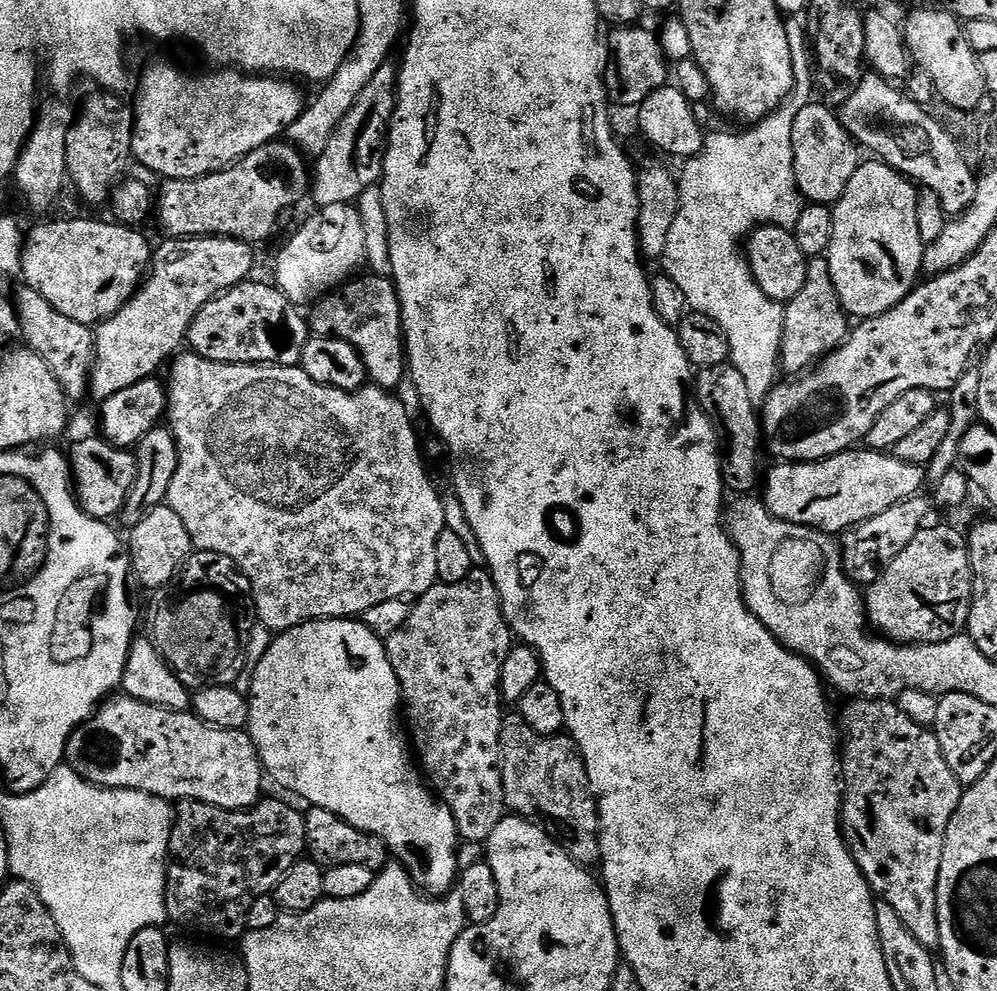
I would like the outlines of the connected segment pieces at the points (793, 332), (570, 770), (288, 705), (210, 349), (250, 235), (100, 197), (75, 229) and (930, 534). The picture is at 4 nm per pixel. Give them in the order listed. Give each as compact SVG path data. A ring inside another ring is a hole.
M824 256L811 257L806 270L806 283L802 286L802 290L798 290L798 294L794 294L794 298L784 304L784 337L780 347L780 367L785 373L789 372L789 377L799 377L807 373L825 353L839 348L849 336L850 320L834 290L834 278L830 278L827 259Z
M508 714L500 731L500 759L504 766L505 809L539 821L577 864L599 865L600 806L572 737L543 736L530 730L519 714Z
M363 619L311 620L279 633L266 650L266 654L262 654L262 662L258 662L258 666L254 670L252 685L246 697L249 706L246 731L252 737L254 746L260 755L260 763L264 765L265 773L271 779L273 776L286 791L301 796L306 802L305 805L326 810L330 814L342 818L350 826L377 836L389 853L408 869L408 875L411 876L412 881L421 892L433 898L439 898L453 891L458 880L458 837L454 814L450 814L448 807L440 803L439 799L430 791L429 785L414 759L413 749L401 728L402 720L398 715L402 708L400 687L398 678L394 674L394 666L390 666L385 641L379 640L364 624Z
M245 282L234 286L229 292L223 292L221 296L215 296L210 303L206 306L202 306L202 310L198 310L198 314L194 318L194 322L190 326L188 331L188 339L186 341L187 347L196 355L200 356L203 360L209 360L210 362L218 362L219 364L262 364L265 366L296 366L299 365L302 358L302 350L306 346L306 342L310 339L310 329L308 327L308 321L305 313L297 305L294 305L288 301L284 295L280 293L279 288L268 284L252 284L253 282Z
M273 142L262 146L258 150L254 150L250 154L246 154L236 164L231 164L228 168L222 169L221 172L215 172L209 176L203 176L197 180L165 180L158 188L158 199L154 204L155 215L160 215L160 224L168 231L167 235L172 238L191 238L194 236L229 236L232 240L242 240L245 244L259 246L263 240L268 240L276 232L276 223L280 220L280 215L283 214L287 208L292 208L299 202L303 196L307 197L310 192L310 172L304 169L306 163L305 157L301 155L297 149L293 148L287 142Z
M111 95L92 96L80 108L80 113L68 125L66 134L66 166L68 180L88 204L107 205L110 193L121 183L132 155L133 117L116 108Z
M56 220L53 224L40 224L29 232L27 229L20 249L19 275L24 276L23 283L38 290L38 294L42 294L54 310L66 314L66 318L89 326L99 326L126 306L145 279L154 251L143 231L105 220Z
M934 524L914 534L914 542L890 562L882 578L867 585L864 606L868 609L868 623L885 640L897 644L944 644L968 627L972 605L968 538L948 524Z

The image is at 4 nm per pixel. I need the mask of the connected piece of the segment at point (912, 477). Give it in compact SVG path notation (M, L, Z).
M849 450L839 452L825 460L815 462L780 462L777 468L767 469L766 479L762 484L764 505L779 520L785 520L798 526L815 528L818 532L843 534L850 528L858 527L862 522L898 506L904 500L917 495L926 484L926 472L921 465L902 462L895 454L885 454L880 450Z

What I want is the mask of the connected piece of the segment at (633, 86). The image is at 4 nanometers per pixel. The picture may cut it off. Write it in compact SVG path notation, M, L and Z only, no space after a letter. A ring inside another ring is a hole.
M620 26L612 36L612 65L603 69L604 88L608 99L620 108L639 109L640 103L654 90L665 87L668 82L670 61L664 55L657 33L641 26Z

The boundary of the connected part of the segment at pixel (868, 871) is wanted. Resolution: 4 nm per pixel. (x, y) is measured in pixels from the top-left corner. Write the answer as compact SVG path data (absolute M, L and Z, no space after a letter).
M859 698L848 702L844 709L838 712L838 728L842 733L842 779L844 781L844 807L842 809L842 831L848 849L852 852L854 862L862 870L866 882L870 885L873 893L883 903L894 906L894 911L902 922L906 922L906 930L922 942L922 946L929 950L940 947L940 931L938 930L938 874L942 870L942 854L946 846L946 830L950 826L950 818L958 810L958 802L962 795L960 779L950 770L946 758L942 754L942 746L938 742L935 731L931 727L914 722L903 712L899 703L891 700L861 700Z

